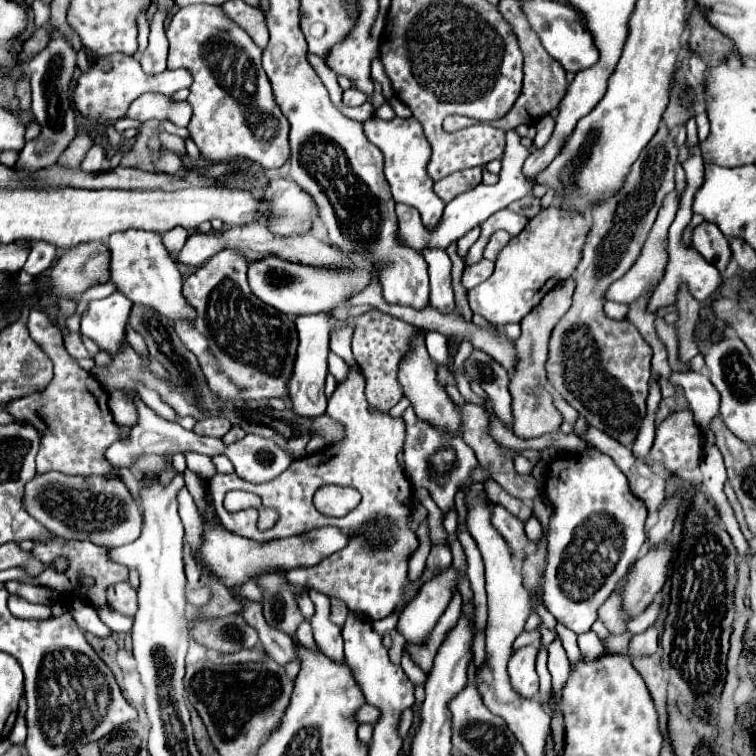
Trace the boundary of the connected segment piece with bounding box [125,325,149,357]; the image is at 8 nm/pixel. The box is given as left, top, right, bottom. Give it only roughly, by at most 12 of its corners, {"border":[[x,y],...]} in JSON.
{"border":[[128,325],[125,339],[137,353],[147,357],[143,337]]}

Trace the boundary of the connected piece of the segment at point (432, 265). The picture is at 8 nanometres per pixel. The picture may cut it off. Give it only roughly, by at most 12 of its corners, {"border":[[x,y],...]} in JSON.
{"border":[[429,247],[429,303],[451,313],[453,285],[447,253]]}

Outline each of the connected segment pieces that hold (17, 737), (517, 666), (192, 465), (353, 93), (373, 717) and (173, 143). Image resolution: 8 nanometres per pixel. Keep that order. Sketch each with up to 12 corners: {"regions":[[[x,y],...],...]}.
{"regions":[[[23,715],[17,717],[9,739],[23,745],[27,739],[27,725]],[[537,647],[515,651],[507,665],[511,687],[525,699],[537,697]],[[184,453],[187,468],[210,479],[216,468],[209,456]],[[359,89],[343,91],[343,103],[349,107],[363,105],[367,95]],[[365,705],[359,709],[359,723],[377,723],[379,709]],[[167,131],[159,133],[161,145],[183,157],[183,139],[169,135]]]}

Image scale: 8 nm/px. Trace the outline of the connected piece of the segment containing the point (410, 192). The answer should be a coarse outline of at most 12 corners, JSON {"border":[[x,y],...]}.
{"border":[[367,119],[397,203],[435,229],[445,203],[427,177],[429,143],[417,119]]}

